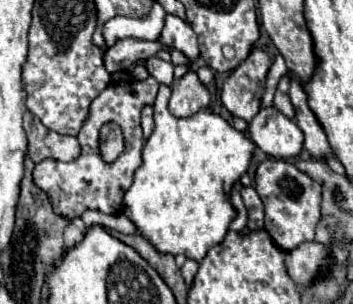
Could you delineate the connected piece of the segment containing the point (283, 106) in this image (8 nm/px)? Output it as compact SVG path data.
M283 76L283 78L279 80L279 86L277 86L277 92L275 92L275 98L273 98L273 106L275 106L281 114L285 114L287 118L293 120L293 118L295 118L295 108L293 108L293 104L291 104L289 96L287 96L289 82L291 82L289 76Z

